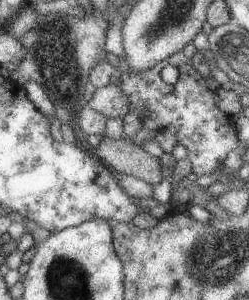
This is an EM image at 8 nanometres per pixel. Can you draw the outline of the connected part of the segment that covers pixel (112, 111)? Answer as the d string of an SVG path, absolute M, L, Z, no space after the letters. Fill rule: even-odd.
M116 82L97 88L93 98L86 105L109 119L119 117L123 120L132 111L127 93Z

